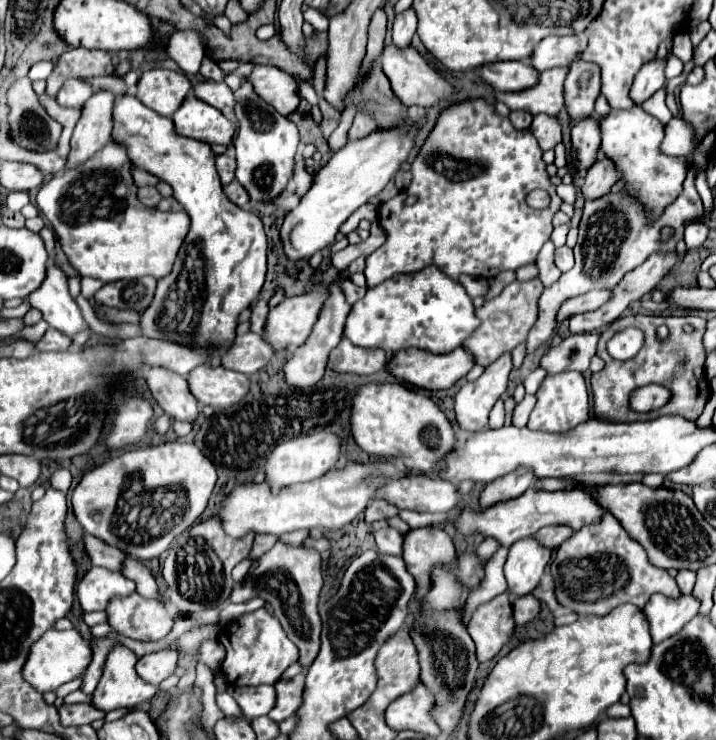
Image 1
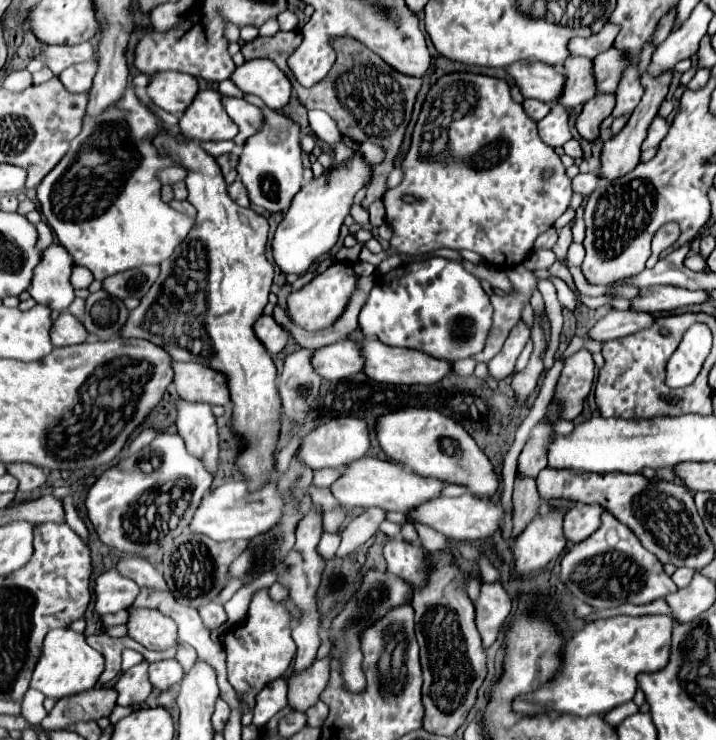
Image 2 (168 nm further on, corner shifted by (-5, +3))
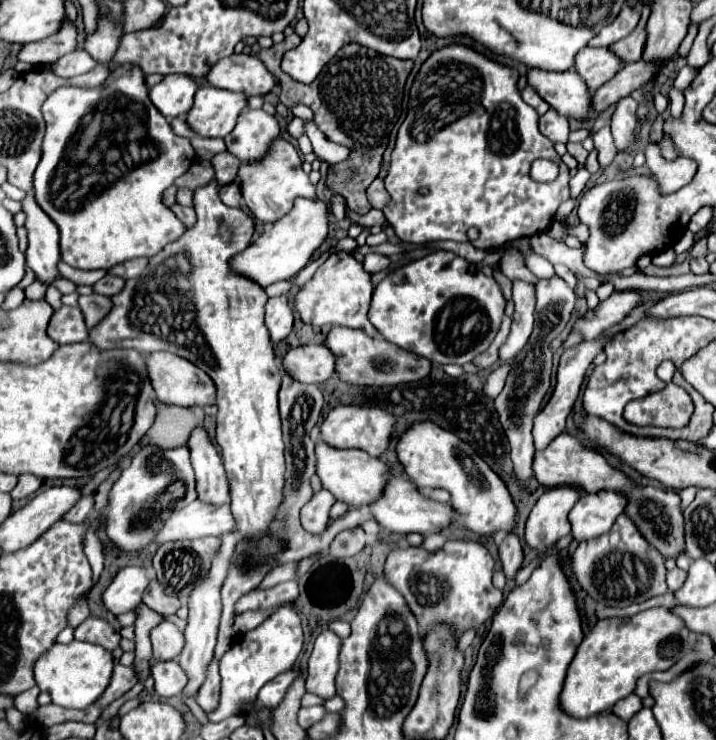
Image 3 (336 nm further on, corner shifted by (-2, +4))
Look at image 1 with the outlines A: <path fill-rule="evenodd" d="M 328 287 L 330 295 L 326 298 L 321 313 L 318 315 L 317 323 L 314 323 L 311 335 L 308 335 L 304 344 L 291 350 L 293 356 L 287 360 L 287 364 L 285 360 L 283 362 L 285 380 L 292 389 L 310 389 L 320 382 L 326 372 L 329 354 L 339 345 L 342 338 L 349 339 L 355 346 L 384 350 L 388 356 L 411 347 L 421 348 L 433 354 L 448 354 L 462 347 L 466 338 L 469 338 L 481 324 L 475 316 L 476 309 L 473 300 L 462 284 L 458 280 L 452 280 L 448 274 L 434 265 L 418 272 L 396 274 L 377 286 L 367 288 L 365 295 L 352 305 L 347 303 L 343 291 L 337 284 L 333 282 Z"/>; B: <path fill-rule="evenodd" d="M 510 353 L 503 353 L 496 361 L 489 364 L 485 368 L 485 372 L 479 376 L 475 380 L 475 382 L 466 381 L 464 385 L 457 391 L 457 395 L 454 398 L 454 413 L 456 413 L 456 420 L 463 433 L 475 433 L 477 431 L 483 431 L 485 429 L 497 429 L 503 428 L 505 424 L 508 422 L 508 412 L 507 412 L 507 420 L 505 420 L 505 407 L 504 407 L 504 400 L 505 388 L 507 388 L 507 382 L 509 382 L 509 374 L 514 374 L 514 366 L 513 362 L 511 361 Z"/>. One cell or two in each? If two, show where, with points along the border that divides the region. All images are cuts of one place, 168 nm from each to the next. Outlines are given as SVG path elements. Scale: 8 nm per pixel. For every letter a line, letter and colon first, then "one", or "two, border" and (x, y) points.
A: two, border (352, 305), (345, 318), (344, 337)
B: two, border (502, 397), (495, 401), (488, 413), (488, 427)

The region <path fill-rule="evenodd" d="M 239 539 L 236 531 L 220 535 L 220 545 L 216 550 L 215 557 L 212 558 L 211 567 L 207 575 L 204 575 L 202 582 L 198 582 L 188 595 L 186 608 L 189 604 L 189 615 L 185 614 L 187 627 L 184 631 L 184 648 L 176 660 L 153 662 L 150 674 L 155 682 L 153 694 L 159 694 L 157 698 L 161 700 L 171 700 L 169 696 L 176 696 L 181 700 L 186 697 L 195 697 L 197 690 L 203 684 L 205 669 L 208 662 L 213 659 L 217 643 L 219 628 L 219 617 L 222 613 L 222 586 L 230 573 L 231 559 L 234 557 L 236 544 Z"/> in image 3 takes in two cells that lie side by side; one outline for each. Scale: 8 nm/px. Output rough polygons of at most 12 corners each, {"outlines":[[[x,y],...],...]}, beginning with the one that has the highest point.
{"outlines":[[[220,535],[207,575],[188,595],[185,644],[188,676],[181,700],[197,695],[213,659],[222,586],[239,535]],[[178,659],[153,662],[153,694],[179,695],[188,676]]]}

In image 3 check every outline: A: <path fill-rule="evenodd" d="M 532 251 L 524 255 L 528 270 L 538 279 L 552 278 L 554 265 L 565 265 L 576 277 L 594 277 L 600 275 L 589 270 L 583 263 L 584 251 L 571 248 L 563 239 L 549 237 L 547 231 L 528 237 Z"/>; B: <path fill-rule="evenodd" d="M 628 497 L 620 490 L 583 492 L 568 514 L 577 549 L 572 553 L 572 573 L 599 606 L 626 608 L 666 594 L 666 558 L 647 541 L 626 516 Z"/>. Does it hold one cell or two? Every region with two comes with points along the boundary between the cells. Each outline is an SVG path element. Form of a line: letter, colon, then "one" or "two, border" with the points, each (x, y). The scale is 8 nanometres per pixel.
A: two, border (531, 251), (544, 256), (553, 265)
B: two, border (625, 515), (622, 514), (604, 533), (577, 542)

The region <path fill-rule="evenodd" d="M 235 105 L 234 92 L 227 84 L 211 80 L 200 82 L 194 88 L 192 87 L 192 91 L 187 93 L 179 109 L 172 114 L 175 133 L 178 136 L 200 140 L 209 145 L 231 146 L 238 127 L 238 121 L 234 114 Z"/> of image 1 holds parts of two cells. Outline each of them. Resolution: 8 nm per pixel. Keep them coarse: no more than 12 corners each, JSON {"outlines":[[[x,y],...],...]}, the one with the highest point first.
{"outlines":[[[211,80],[192,87],[202,102],[214,106],[232,122],[236,98],[225,83]],[[190,91],[172,114],[175,133],[231,146],[237,128]]]}

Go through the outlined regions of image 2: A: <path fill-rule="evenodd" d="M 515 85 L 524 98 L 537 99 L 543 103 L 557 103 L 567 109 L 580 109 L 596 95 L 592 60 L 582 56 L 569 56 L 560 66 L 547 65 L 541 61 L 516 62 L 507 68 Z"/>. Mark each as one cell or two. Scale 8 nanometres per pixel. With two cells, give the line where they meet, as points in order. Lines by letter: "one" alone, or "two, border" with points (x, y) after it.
A: two, border (560, 66), (564, 75), (564, 81), (556, 102)

